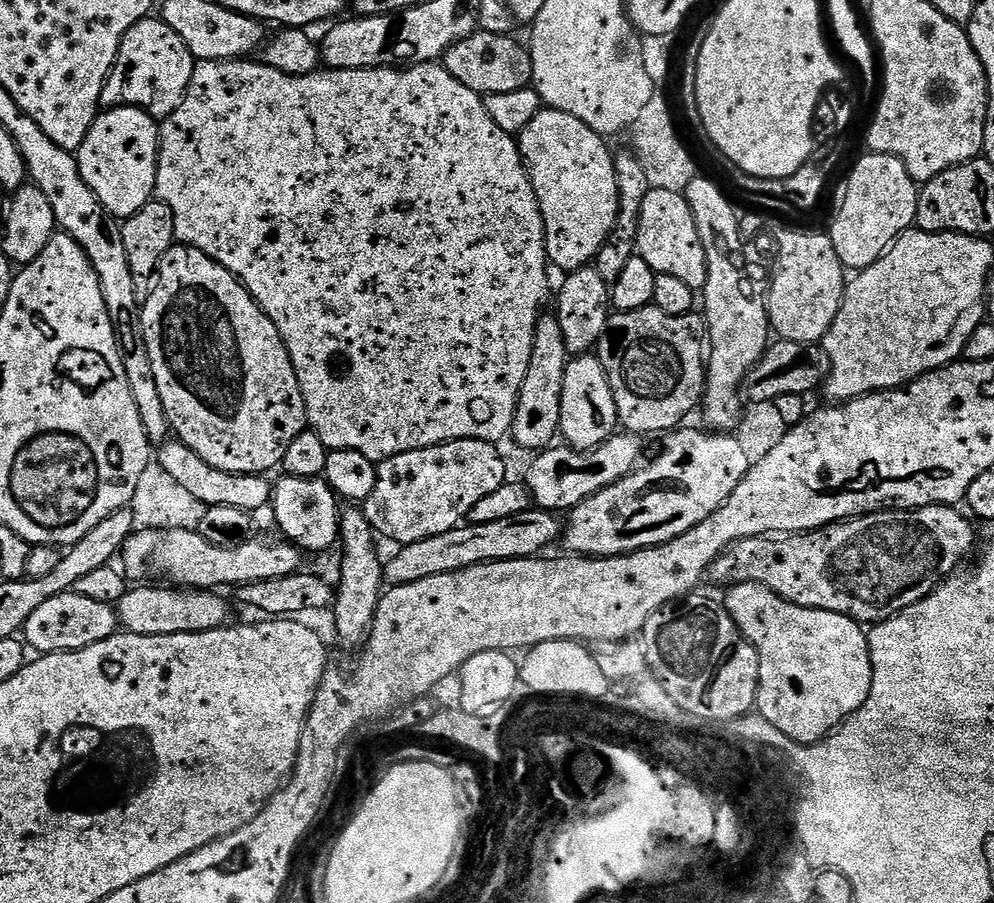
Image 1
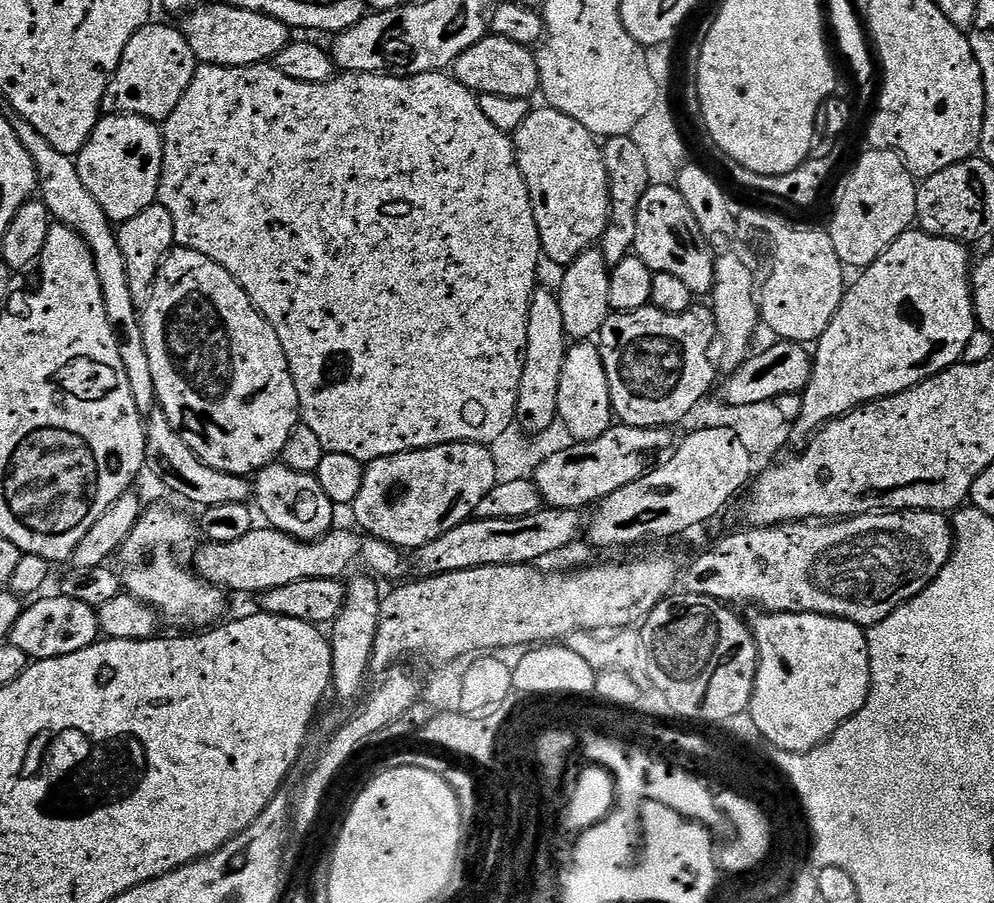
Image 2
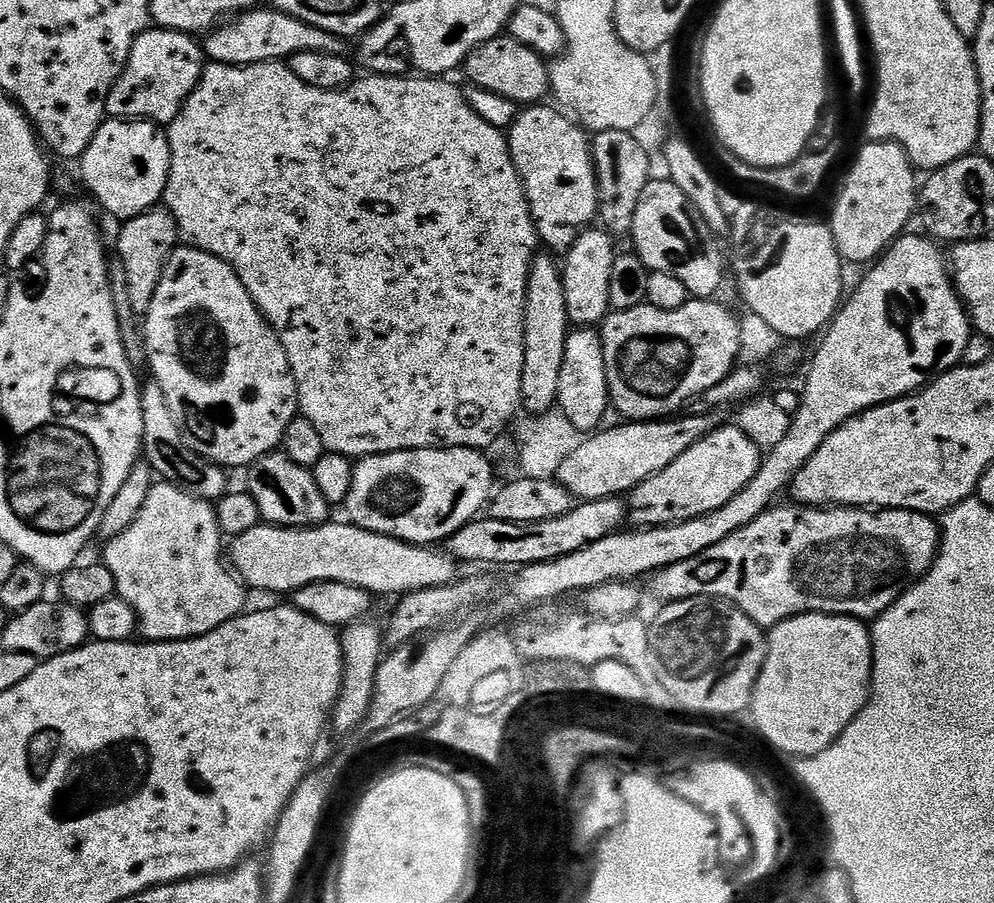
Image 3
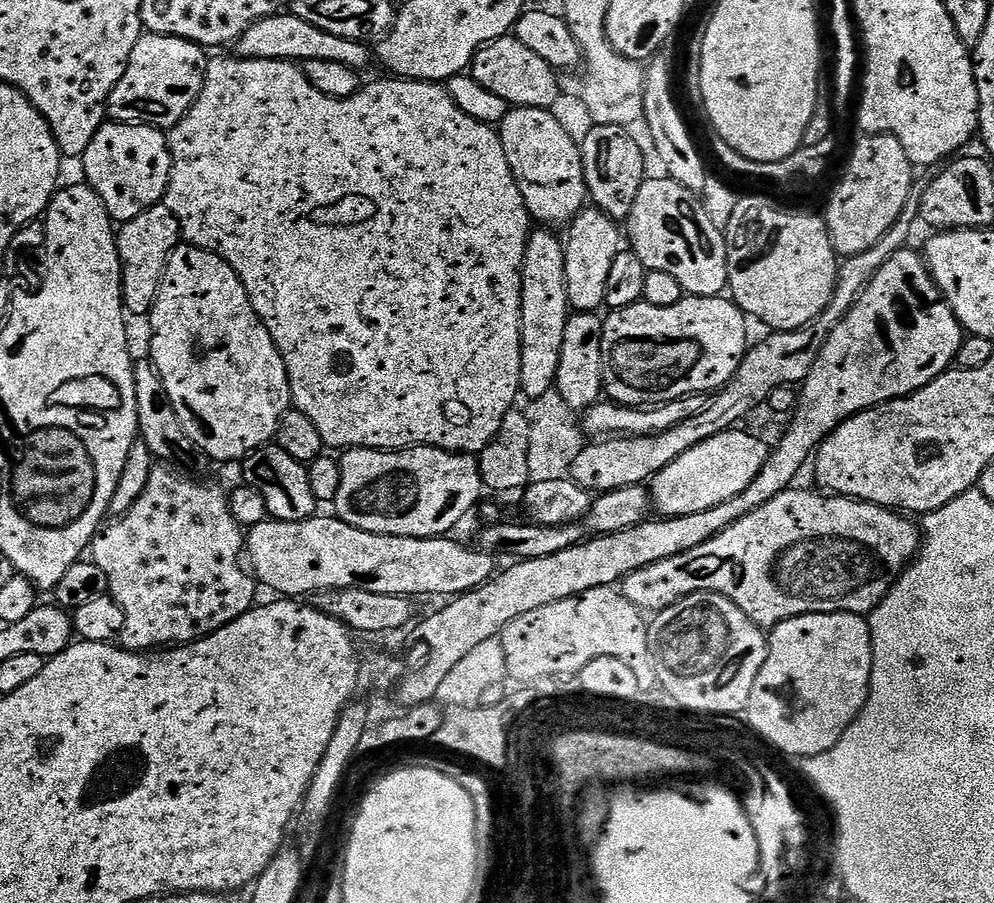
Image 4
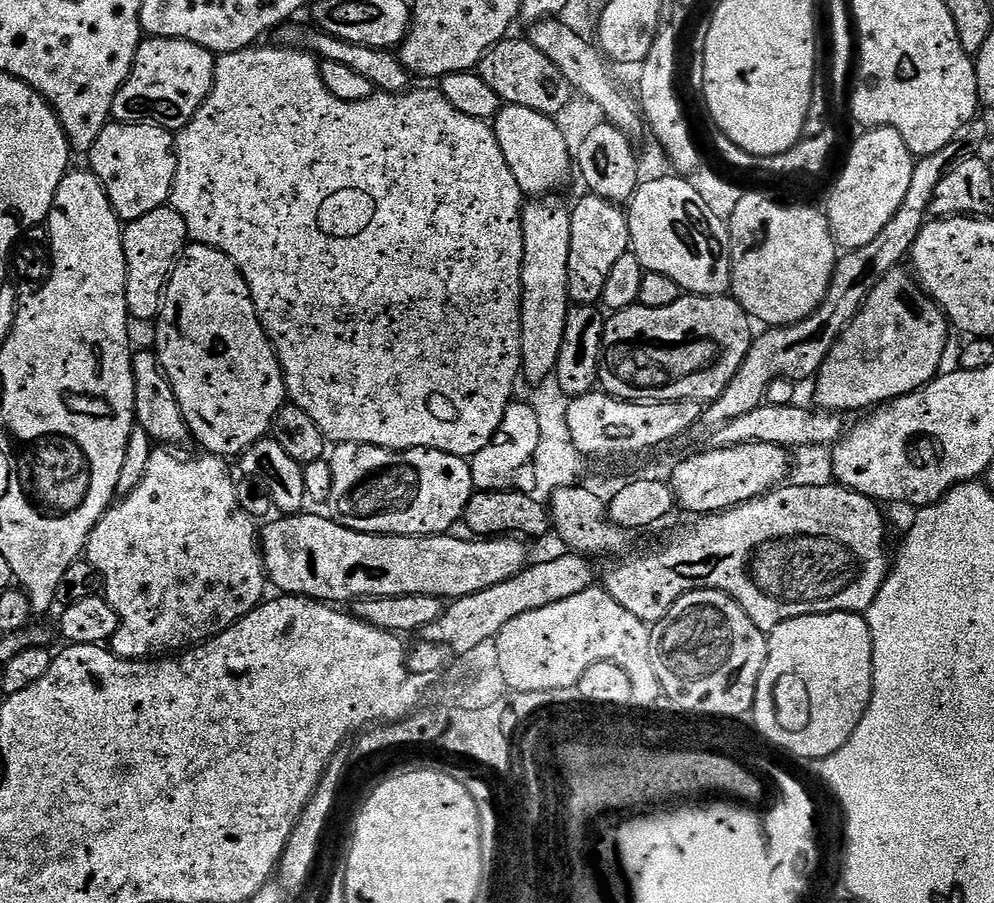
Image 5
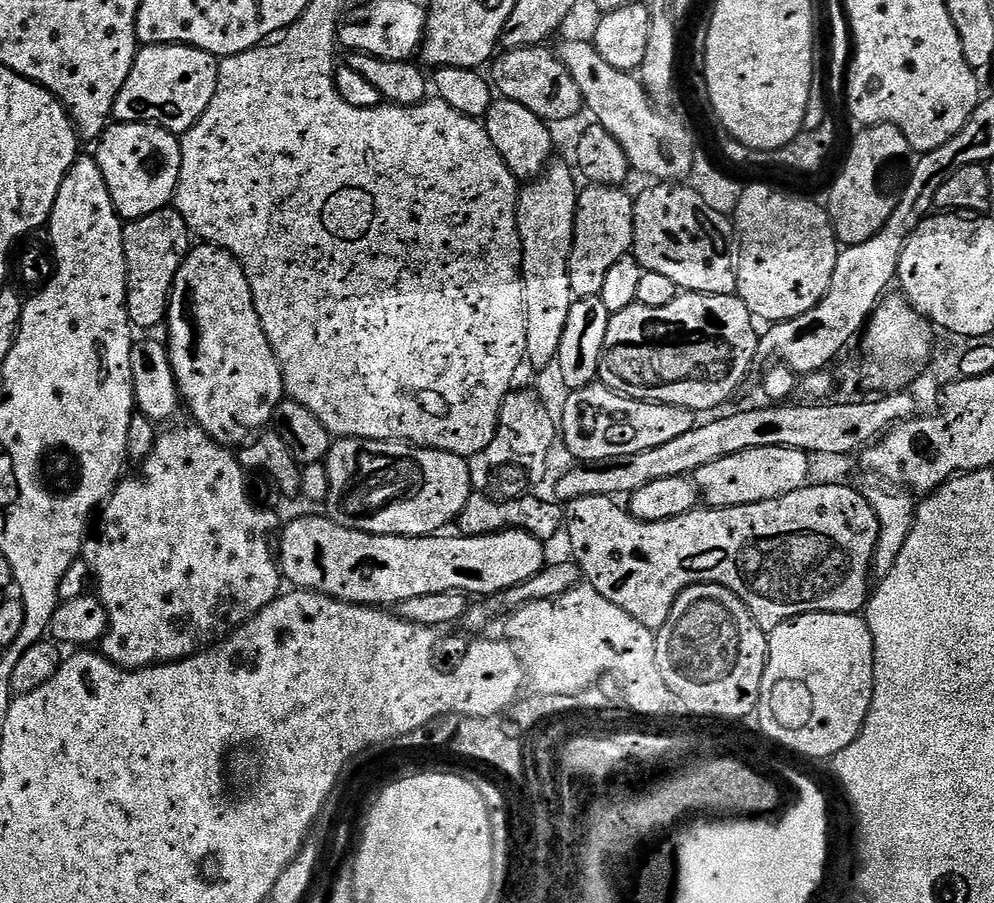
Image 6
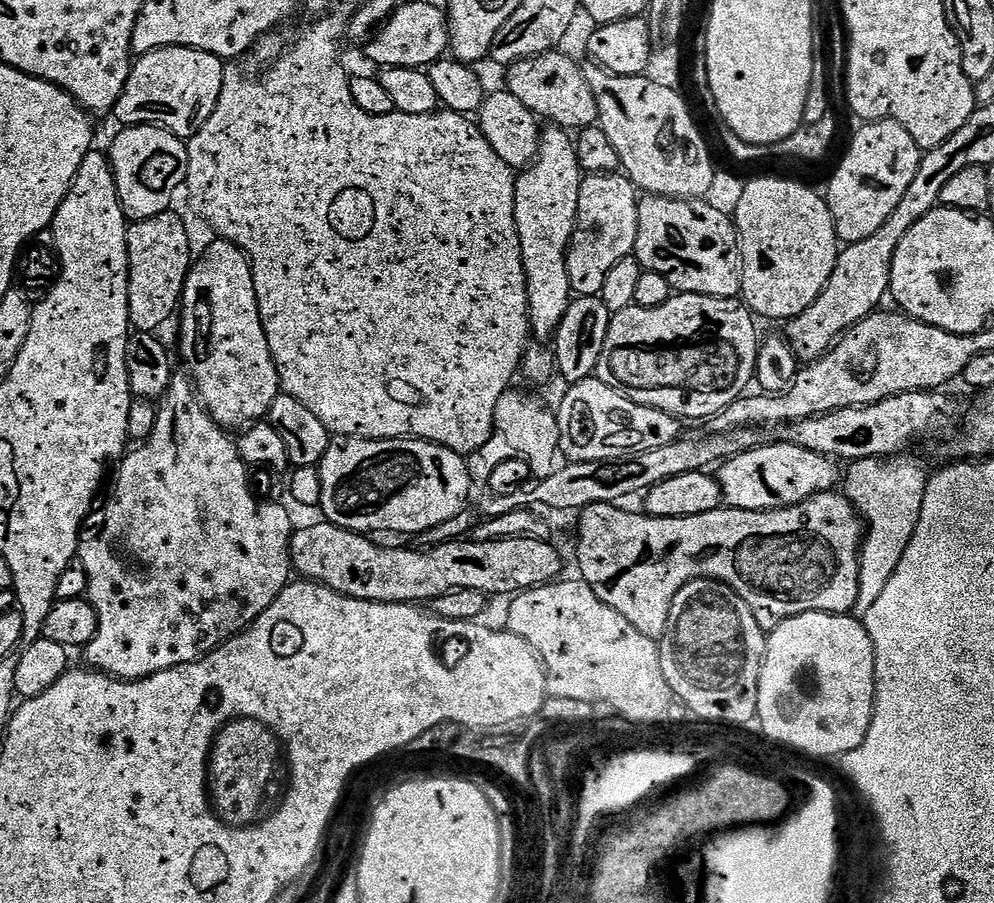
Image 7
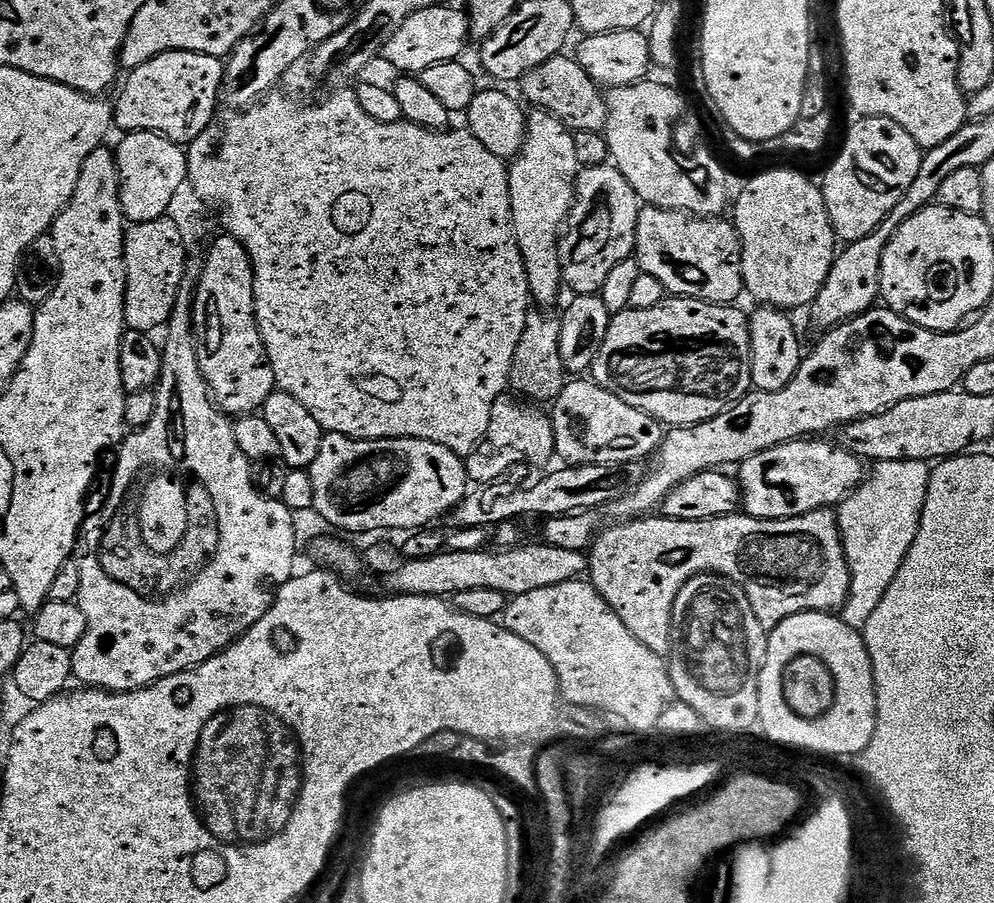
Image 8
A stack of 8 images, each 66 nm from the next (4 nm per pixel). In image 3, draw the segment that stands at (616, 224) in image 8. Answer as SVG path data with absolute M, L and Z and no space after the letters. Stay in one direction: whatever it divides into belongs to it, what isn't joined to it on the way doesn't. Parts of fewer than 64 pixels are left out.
M592 226L581 231L572 247L567 249L562 260L562 275L564 278L564 293L566 294L566 314L569 321L576 326L596 326L608 315L610 309L610 270L614 266L618 249L615 248L613 237L603 227Z

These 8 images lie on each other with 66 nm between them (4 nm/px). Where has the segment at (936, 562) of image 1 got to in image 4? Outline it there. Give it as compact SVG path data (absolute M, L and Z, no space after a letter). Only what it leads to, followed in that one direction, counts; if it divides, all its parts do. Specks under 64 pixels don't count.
M793 486L787 488L782 494L778 494L778 498L774 498L770 502L766 502L766 506L758 506L758 510L754 510L754 514L746 514L746 518L742 518L738 522L731 524L726 530L722 530L722 534L718 534L714 538L710 538L710 542L702 542L702 546L694 546L694 550L690 550L686 554L678 554L669 560L658 562L654 566L646 566L642 570L638 570L634 574L630 574L622 582L622 591L632 605L645 614L655 614L666 610L670 606L674 606L674 602L678 602L682 598L686 598L695 592L713 592L714 594L722 594L726 598L730 598L730 602L734 602L734 606L738 606L738 610L742 610L742 614L746 614L746 618L750 618L759 628L771 630L780 624L783 620L789 620L795 616L805 616L806 614L814 614L815 612L855 612L857 614L871 614L874 609L884 601L884 596L892 589L893 584L900 579L905 568L916 559L922 543L922 532L919 527L916 528L911 524L907 515L901 514L899 511L891 508L881 508L878 504L868 504L865 500L851 500L848 496L838 496L835 494L825 494L823 491L807 492L801 486Z

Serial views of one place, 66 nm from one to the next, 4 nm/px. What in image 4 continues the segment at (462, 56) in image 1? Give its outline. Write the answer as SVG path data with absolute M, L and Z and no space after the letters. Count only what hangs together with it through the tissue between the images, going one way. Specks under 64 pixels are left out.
M512 34L479 48L470 65L470 74L479 84L486 86L486 90L498 94L498 98L506 98L509 106L552 110L560 100L557 69L552 68L546 58L538 58L530 46L522 46L522 42Z

